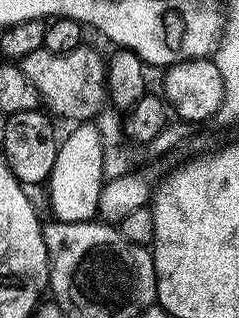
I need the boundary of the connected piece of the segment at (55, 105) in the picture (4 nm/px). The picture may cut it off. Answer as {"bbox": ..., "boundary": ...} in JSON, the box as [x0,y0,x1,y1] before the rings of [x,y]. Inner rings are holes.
{"bbox":[20,45,108,121],"boundary":[[[87,45],[73,47],[64,53],[52,53],[45,49],[28,53],[20,61],[24,77],[36,85],[41,106],[51,116],[62,119],[90,121],[108,99],[106,90],[106,63]]]}

